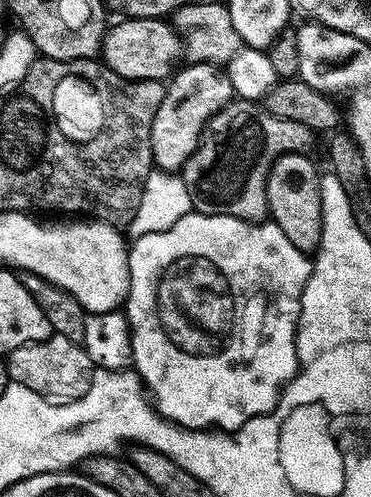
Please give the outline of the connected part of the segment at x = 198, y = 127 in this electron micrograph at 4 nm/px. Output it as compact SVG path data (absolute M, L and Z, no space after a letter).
M189 63L182 66L168 80L163 101L159 101L159 113L151 124L151 149L154 164L162 171L176 172L183 167L201 138L205 123L215 113L233 102L235 92L231 77L224 66L215 63Z

